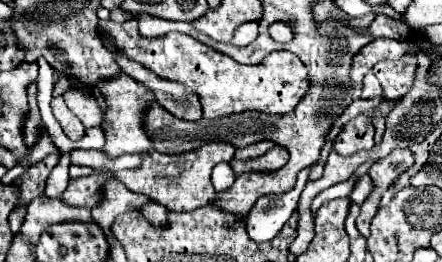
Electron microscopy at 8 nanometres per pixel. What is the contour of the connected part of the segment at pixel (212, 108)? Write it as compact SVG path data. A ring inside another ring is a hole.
M136 17L123 24L117 24L111 19L100 20L98 31L109 48L125 54L127 58L149 68L161 78L181 82L187 88L195 90L203 102L203 118L207 120L245 112L245 110L285 114L285 112L291 112L309 90L307 68L291 52L271 52L261 64L243 66L235 62L233 58L205 46L193 36L187 36L181 32L169 32L165 36L145 38L145 42L141 42L143 38L139 34ZM138 42L141 42L139 53L137 52Z

